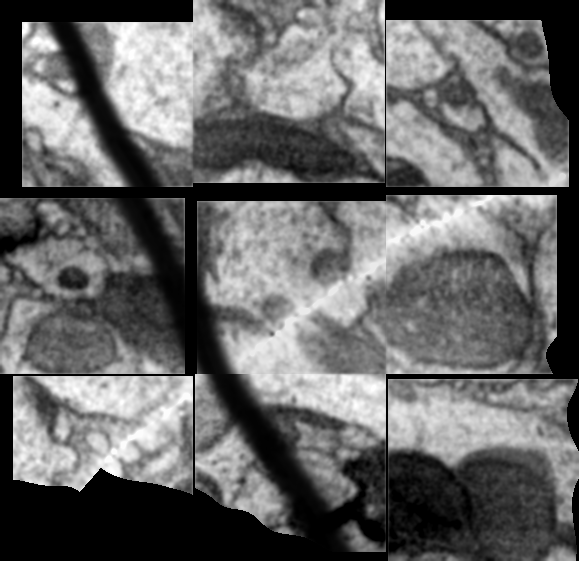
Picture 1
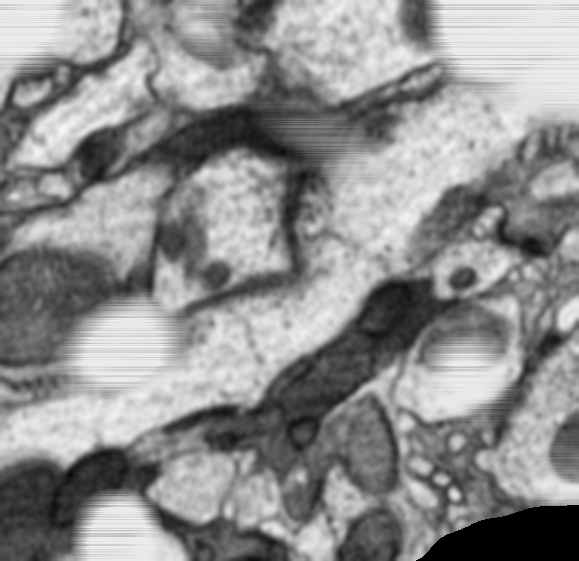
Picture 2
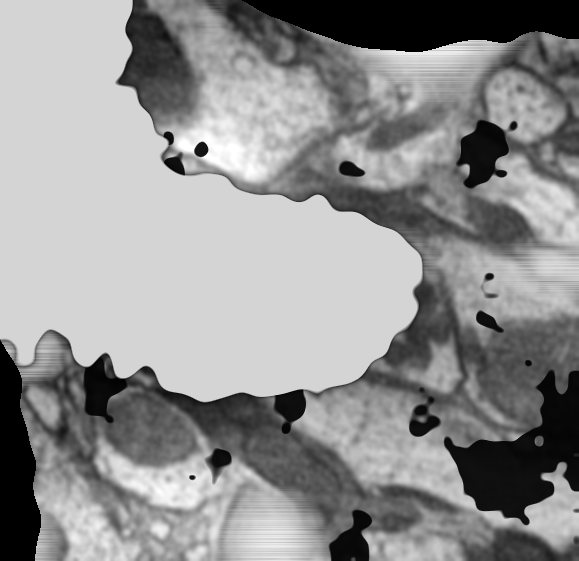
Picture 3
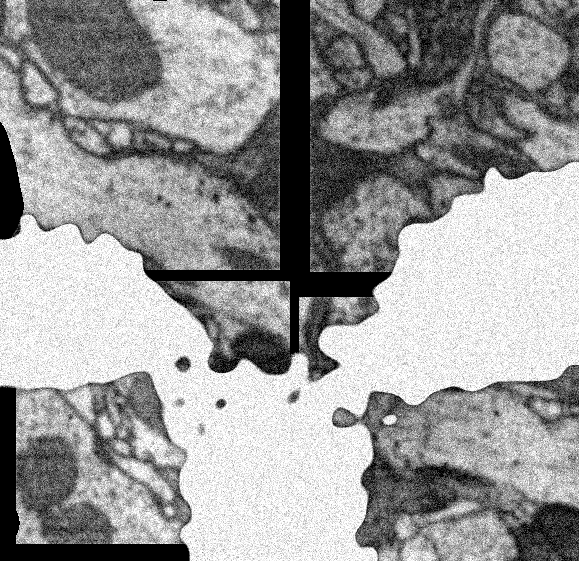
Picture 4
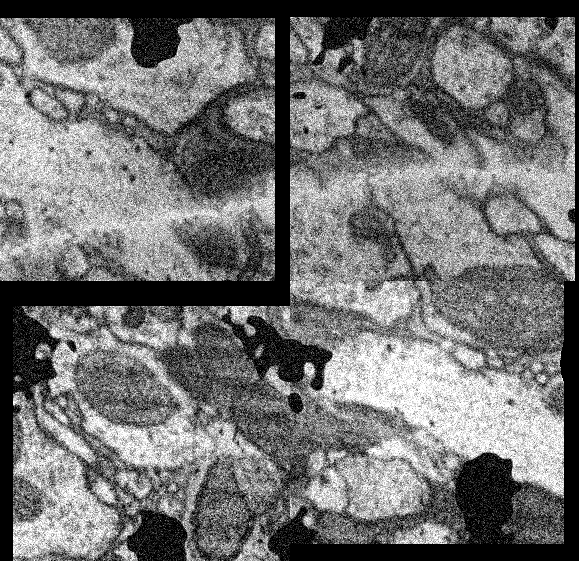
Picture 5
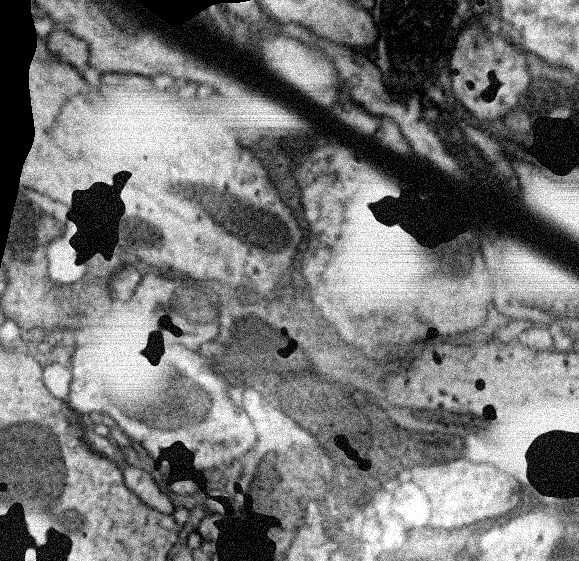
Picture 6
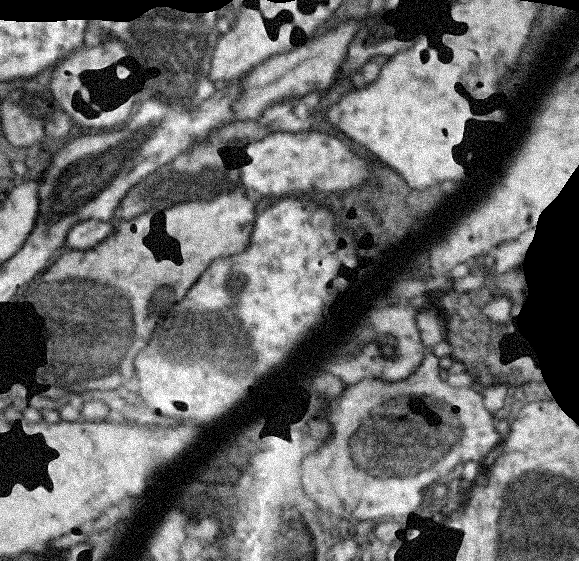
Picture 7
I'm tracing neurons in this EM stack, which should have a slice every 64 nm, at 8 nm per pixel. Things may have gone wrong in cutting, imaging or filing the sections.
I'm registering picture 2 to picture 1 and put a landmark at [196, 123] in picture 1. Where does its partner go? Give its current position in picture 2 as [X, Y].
[293, 111]

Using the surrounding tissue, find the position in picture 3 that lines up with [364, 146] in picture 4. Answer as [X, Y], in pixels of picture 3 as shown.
[353, 183]

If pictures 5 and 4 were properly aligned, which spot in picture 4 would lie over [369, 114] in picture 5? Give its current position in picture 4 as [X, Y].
[434, 111]

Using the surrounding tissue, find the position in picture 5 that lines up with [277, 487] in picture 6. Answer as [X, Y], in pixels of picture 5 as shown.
[227, 498]

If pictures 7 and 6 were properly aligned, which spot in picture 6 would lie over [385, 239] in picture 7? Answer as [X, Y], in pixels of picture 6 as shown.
[253, 152]

